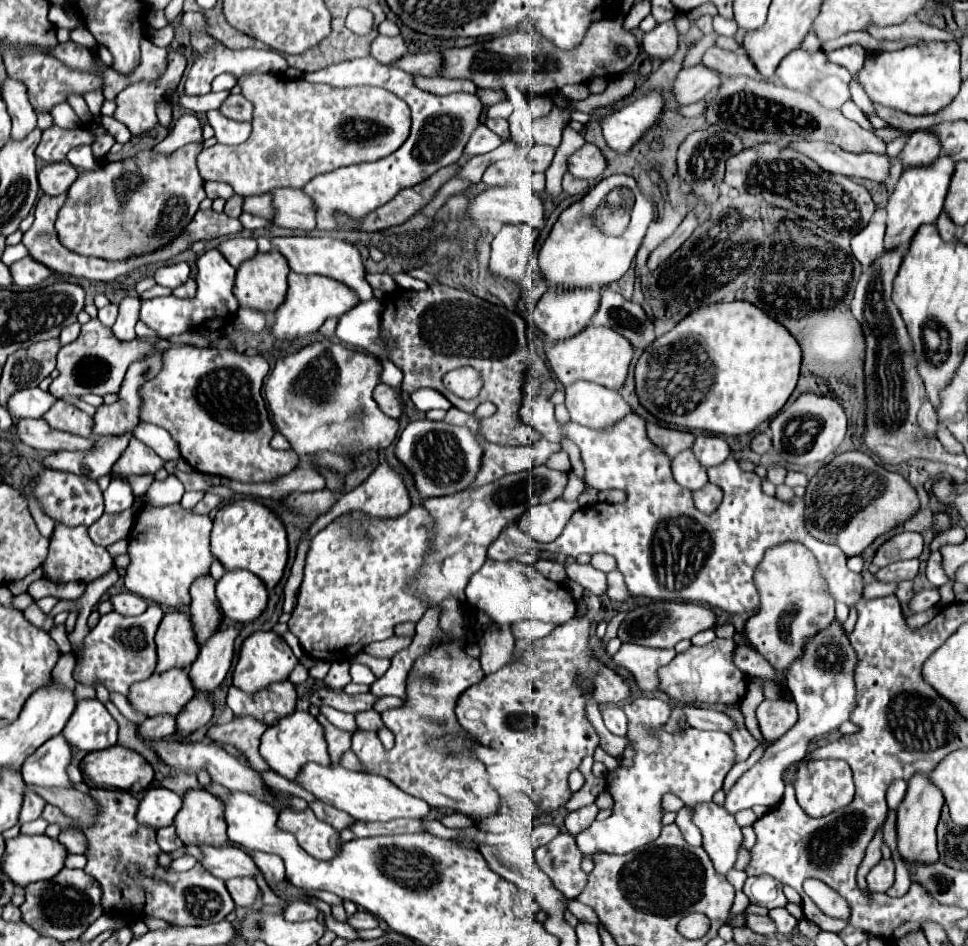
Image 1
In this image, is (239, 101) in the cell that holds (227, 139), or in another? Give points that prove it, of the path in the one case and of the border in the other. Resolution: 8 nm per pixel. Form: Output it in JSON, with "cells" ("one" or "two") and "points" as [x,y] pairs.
{"cells":"two","points":[[219,110],[220,113],[224,115],[224,117],[227,117],[228,119],[237,122],[251,122]]}

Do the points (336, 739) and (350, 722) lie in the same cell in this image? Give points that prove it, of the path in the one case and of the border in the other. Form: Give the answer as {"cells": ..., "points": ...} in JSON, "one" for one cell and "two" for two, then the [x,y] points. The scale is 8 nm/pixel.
{"cells":"two","points":[[320,714],[324,715],[334,727],[353,734]]}

